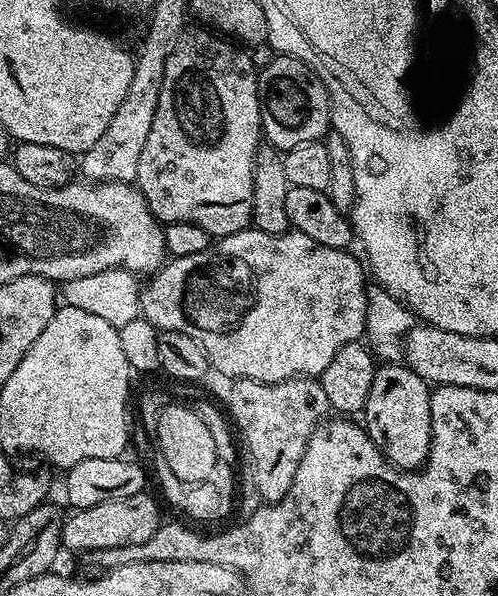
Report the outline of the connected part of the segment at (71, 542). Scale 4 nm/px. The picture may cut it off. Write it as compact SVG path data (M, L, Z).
M141 492L134 496L122 496L119 500L106 500L106 504L94 504L85 510L73 509L71 513L65 517L60 537L65 551L95 552L146 544L146 540L150 540L150 536L154 536L154 532L162 524L160 506L148 495L148 492Z

